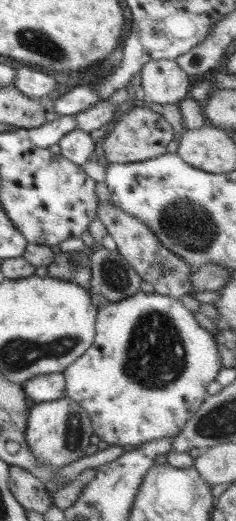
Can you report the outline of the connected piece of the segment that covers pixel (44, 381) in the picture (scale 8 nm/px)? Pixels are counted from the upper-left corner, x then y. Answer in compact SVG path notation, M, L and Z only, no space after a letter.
M62 373L34 376L23 384L23 391L28 399L35 403L48 402L66 396L66 382Z

